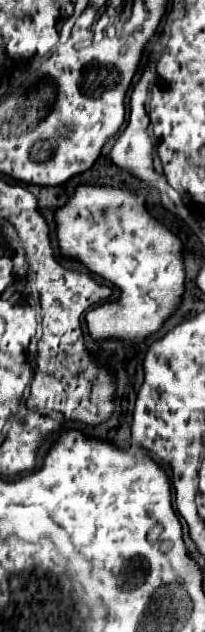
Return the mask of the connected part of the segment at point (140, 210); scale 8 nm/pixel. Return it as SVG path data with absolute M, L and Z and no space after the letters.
M80 185L74 197L56 211L56 225L58 225L58 245L66 257L82 261L92 273L98 273L112 285L120 289L120 299L116 303L106 303L102 307L92 309L86 315L88 331L102 339L102 337L120 337L124 343L138 343L146 335L158 331L162 323L174 313L180 297L184 293L184 275L182 275L182 243L180 239L170 233L164 225L150 217L144 207L144 201L130 191L112 189L112 187L86 187Z

